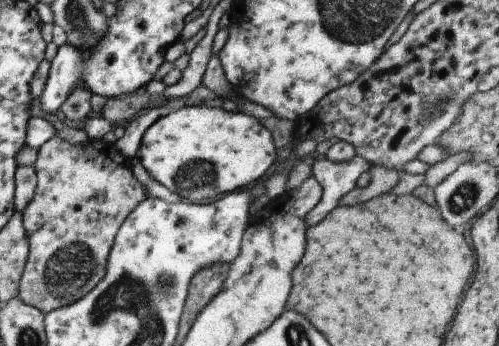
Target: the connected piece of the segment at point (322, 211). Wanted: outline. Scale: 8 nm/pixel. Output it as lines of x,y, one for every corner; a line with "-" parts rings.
355,155
351,160
334,163
323,159
313,161
310,168
312,177
322,188
319,202
303,217
304,225
309,228
323,220
331,212
339,198
355,187
355,180
361,172
371,166
365,157

